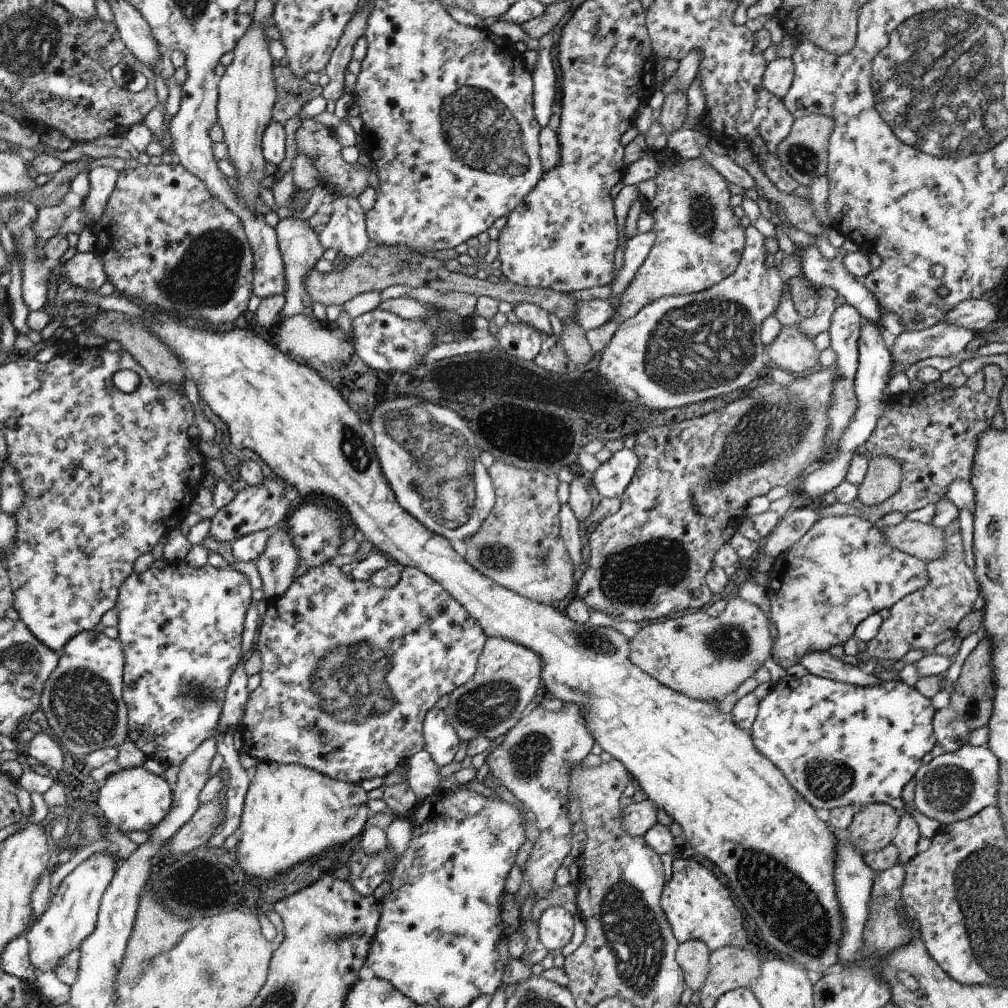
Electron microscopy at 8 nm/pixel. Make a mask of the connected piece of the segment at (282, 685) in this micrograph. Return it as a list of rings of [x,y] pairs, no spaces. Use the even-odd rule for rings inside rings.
[[[322,563],[317,567],[310,567],[305,574],[299,576],[297,579],[293,580],[293,583],[290,585],[290,588],[279,597],[272,597],[269,599],[267,604],[267,610],[262,618],[262,626],[260,626],[260,635],[259,640],[256,644],[256,651],[260,653],[260,658],[262,661],[261,671],[259,675],[261,676],[260,684],[249,694],[248,702],[246,703],[244,709],[244,716],[241,722],[238,724],[238,748],[240,751],[244,751],[246,754],[257,758],[262,762],[277,762],[277,763],[296,763],[301,764],[302,766],[312,768],[312,770],[320,771],[323,775],[328,775],[333,779],[338,779],[339,781],[344,781],[347,783],[358,783],[360,784],[363,780],[368,780],[374,778],[375,776],[385,776],[390,774],[391,771],[398,767],[404,767],[409,758],[417,752],[420,752],[423,749],[425,740],[423,737],[423,722],[426,716],[426,713],[434,707],[434,704],[438,702],[438,699],[444,694],[450,694],[453,690],[456,690],[459,686],[462,686],[465,682],[468,682],[473,674],[477,671],[477,664],[479,656],[483,651],[487,636],[483,631],[483,628],[467,613],[467,610],[463,608],[463,606],[450,594],[444,590],[443,586],[440,586],[438,582],[436,582],[433,578],[430,578],[427,574],[424,574],[422,571],[415,569],[414,567],[404,567],[401,572],[401,577],[399,581],[396,583],[396,586],[390,588],[382,588],[377,587],[372,581],[363,581],[356,580],[352,577],[352,573],[345,574],[342,572],[340,567],[335,565],[329,565],[328,563]],[[358,640],[360,642],[372,642],[374,646],[378,646],[378,650],[376,648],[370,648],[370,646],[366,646],[366,644],[360,644],[360,646],[352,646],[352,644],[358,644]]]

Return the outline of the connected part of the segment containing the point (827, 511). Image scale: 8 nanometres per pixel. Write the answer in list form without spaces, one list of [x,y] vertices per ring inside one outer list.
[[[990,363],[984,366],[983,371],[985,374],[985,388],[980,393],[974,393],[970,390],[970,386],[964,385],[960,388],[946,386],[942,390],[938,390],[928,396],[925,396],[922,391],[891,395],[890,402],[884,406],[882,416],[879,418],[870,438],[865,442],[865,446],[872,456],[893,456],[894,459],[898,459],[901,462],[903,479],[900,490],[888,500],[871,507],[862,504],[858,498],[848,504],[836,501],[828,507],[816,508],[816,514],[819,518],[830,515],[856,515],[869,520],[871,523],[875,523],[883,516],[886,516],[886,514],[894,512],[894,510],[906,515],[908,512],[924,508],[927,504],[935,504],[940,497],[945,496],[948,491],[948,485],[955,478],[970,480],[978,437],[984,430],[992,428],[990,424],[994,414],[998,411],[1002,412],[999,405],[999,394],[1005,383],[1006,373],[999,366]]]

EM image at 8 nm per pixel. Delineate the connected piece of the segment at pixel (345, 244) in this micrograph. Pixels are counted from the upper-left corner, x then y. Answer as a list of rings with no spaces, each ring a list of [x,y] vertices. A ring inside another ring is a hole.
[[[340,195],[331,204],[332,213],[330,220],[320,228],[321,243],[325,250],[332,248],[332,250],[338,252],[338,259],[350,258],[348,259],[349,263],[361,254],[364,254],[368,247],[372,245],[365,225],[366,213],[356,197]]]

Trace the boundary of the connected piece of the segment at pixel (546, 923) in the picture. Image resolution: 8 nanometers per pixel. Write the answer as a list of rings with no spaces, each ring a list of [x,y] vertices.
[[[549,906],[538,920],[539,942],[550,952],[566,946],[574,932],[572,914],[559,906]]]

